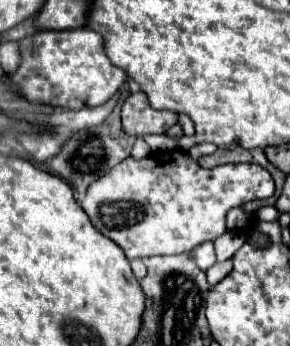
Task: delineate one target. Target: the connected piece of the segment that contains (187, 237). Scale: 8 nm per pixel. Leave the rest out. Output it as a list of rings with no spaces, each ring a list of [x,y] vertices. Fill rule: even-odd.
[[[174,149],[168,153],[152,153],[150,157],[136,161],[134,157],[124,159],[120,165],[108,171],[108,175],[94,181],[82,201],[82,209],[90,217],[92,225],[112,239],[126,255],[128,261],[152,257],[152,255],[178,255],[188,253],[204,241],[214,241],[224,233],[226,213],[232,207],[244,205],[254,199],[268,199],[274,195],[274,179],[270,173],[254,163],[220,165],[214,169],[202,169],[188,153]]]

